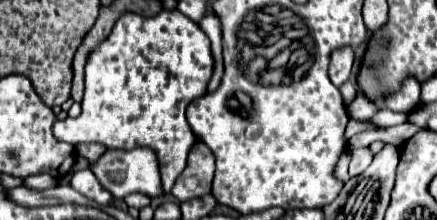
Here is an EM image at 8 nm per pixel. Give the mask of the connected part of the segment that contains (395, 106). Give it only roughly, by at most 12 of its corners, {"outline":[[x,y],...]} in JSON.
{"outline":[[407,78],[401,92],[383,102],[393,112],[419,104],[419,84]]}

